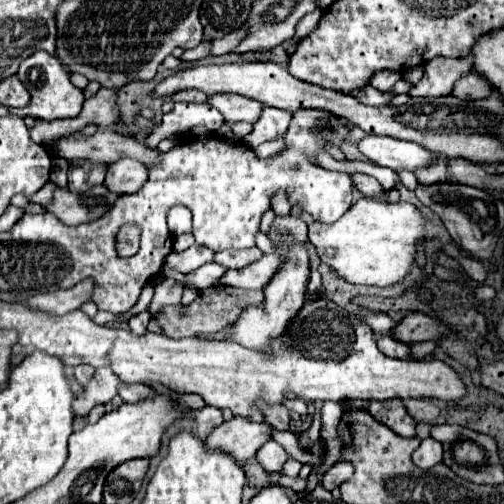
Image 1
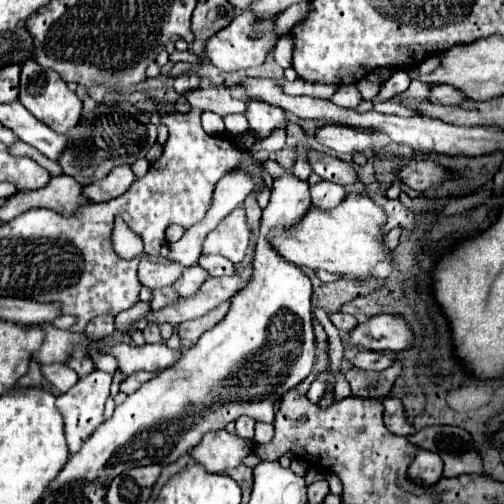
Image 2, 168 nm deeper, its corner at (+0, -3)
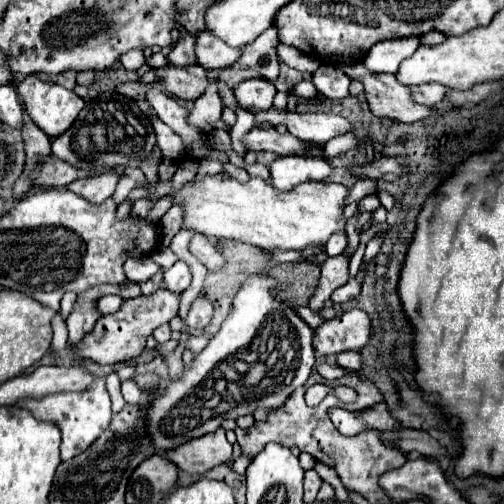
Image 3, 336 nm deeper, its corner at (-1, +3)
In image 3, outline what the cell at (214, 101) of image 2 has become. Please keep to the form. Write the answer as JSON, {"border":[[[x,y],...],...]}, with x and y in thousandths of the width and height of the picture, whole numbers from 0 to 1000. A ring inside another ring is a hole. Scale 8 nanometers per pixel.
{"border":[[[339,123],[312,135],[312,159],[335,187],[359,198],[391,198],[415,167],[399,131],[347,131]]]}

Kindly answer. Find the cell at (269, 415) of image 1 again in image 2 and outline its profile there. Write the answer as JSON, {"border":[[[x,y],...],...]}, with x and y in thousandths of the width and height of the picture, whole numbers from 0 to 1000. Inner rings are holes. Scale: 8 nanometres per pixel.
{"border":[[[575,341],[544,357],[536,405],[520,421],[500,556],[484,575],[476,575],[464,587],[448,631],[413,659],[405,659],[389,679],[389,687],[369,694],[349,726],[313,738],[310,750],[282,762],[278,774],[258,782],[246,794],[246,802],[230,806],[226,825],[202,837],[187,853],[187,861],[171,869],[171,877],[151,901],[139,901],[131,925],[99,956],[83,988],[91,988],[91,980],[103,980],[107,972],[119,972],[123,964],[135,964],[139,956],[194,956],[198,964],[210,964],[222,956],[222,948],[258,929],[349,917],[353,905],[389,885],[409,857],[440,853],[452,837],[468,833],[480,821],[516,837],[544,837],[544,794],[556,782],[583,770],[587,762],[595,762],[623,726],[623,655],[619,655],[615,552],[591,528],[552,508],[552,500],[536,484],[532,464],[540,464],[544,456],[575,456],[607,429],[615,409],[619,405],[615,405],[611,361],[591,357]]]}

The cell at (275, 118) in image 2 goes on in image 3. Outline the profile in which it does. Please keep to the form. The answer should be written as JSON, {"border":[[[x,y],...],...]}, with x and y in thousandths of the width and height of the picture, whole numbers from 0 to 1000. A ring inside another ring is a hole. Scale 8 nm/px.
{"border":[[[498,155],[482,159],[478,167],[466,171],[466,194],[474,198],[478,210],[506,210],[506,214],[538,214],[542,210],[542,190],[546,190],[546,171],[534,159],[522,155]]]}

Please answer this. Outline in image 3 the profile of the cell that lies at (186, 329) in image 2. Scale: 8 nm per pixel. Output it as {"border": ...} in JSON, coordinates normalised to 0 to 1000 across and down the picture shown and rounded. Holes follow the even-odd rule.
{"border":[[[395,587],[395,591],[379,603],[379,611],[375,611],[375,623],[371,623],[371,631],[367,631],[367,643],[371,643],[375,651],[395,651],[395,655],[403,655],[403,651],[415,643],[419,627],[423,627],[423,603],[419,603],[407,587]]]}

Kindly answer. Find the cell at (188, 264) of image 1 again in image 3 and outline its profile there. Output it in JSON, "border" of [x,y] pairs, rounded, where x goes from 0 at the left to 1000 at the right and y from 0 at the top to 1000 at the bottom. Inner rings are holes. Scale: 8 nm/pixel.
{"border":[[[280,508],[280,512],[252,512],[252,524],[244,524],[248,548],[252,556],[264,556],[272,563],[292,560],[319,528],[312,528],[296,508]]]}

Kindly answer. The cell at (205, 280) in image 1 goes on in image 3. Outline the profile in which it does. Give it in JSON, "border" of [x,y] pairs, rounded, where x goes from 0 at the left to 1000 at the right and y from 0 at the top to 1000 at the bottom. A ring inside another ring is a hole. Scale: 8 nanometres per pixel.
{"border":[[[355,516],[347,528],[339,528],[327,540],[327,560],[331,560],[331,567],[335,567],[339,579],[363,579],[363,575],[371,575],[371,567],[379,563],[375,528]]]}

